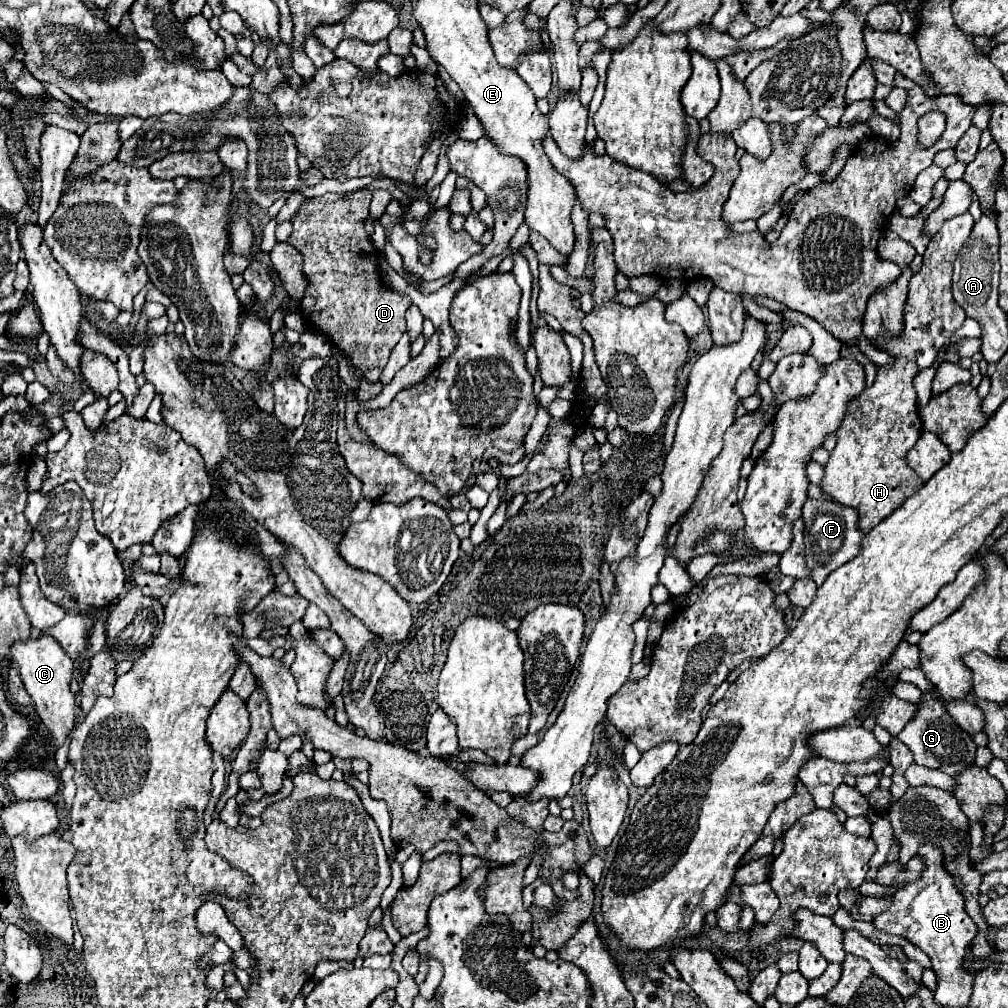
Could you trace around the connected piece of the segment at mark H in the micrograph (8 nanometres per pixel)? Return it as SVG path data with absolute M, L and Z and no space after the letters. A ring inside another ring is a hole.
M895 357L889 365L878 368L874 384L847 405L845 417L835 431L837 445L823 467L825 475L819 487L835 503L853 507L859 513L857 525L863 533L871 531L923 487L917 473L905 465L905 453L923 431L913 387L913 369L919 371L915 361L907 357Z

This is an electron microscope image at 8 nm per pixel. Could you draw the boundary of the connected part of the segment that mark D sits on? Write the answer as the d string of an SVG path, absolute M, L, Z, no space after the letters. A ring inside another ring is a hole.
M367 189L355 191L351 197L341 197L339 193L325 193L323 197L309 199L299 207L295 217L291 219L293 231L287 243L293 245L303 255L303 275L307 279L307 287L305 297L299 303L299 313L307 329L323 335L347 359L351 359L361 379L375 383L383 367L387 365L393 347L405 333L405 311L409 309L411 301L407 295L401 295L399 291L391 289L381 277L379 271L381 255L375 249L371 237L363 229L363 221L369 217L369 203L371 203L371 191Z

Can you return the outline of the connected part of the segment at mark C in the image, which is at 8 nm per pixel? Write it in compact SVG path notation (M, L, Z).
M53 637L29 639L27 643L17 641L17 645L13 645L11 653L13 653L15 663L19 665L23 685L33 699L33 707L35 707L39 719L51 731L55 747L61 747L65 743L69 731L75 727L75 715L77 715L75 695L69 689L71 679L73 679L73 661L65 655L61 645L57 645L53 641Z

